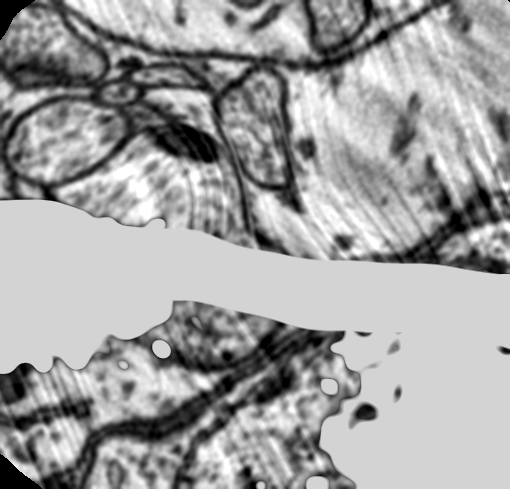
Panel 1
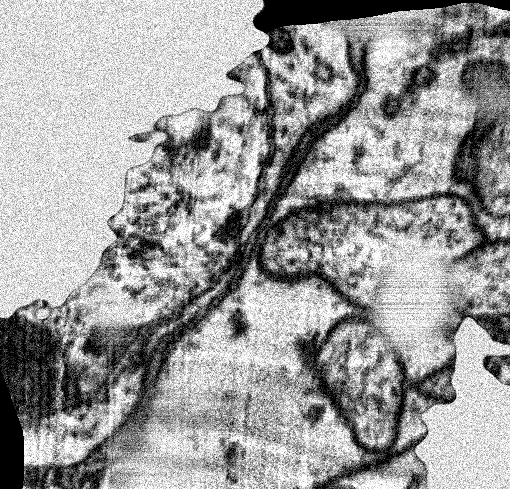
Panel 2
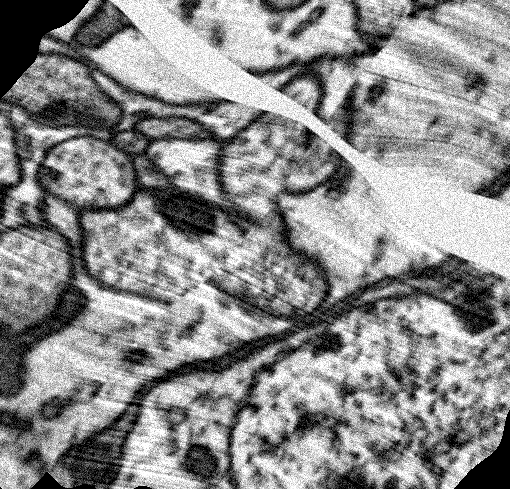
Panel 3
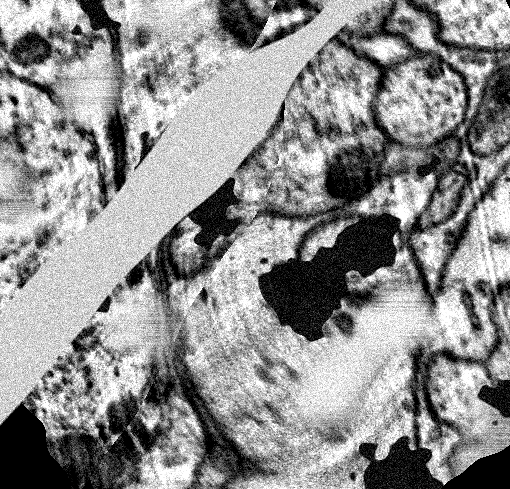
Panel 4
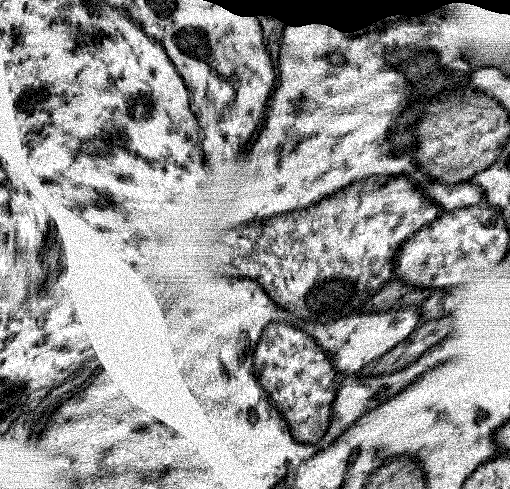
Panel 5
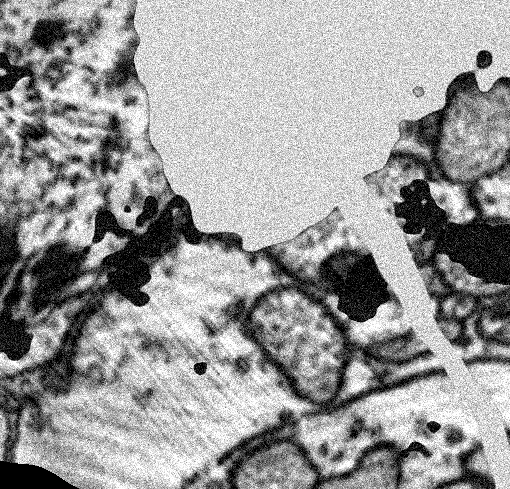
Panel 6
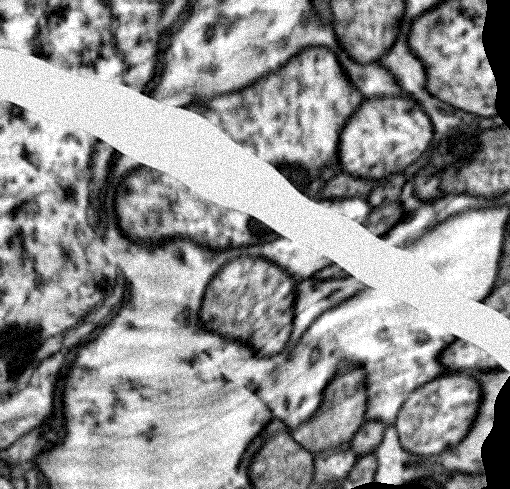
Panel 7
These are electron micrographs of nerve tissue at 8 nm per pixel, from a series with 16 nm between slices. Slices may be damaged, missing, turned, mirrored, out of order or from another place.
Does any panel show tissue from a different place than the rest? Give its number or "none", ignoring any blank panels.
none

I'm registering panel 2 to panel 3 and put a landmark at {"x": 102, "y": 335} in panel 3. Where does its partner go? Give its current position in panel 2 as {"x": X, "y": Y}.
{"x": 425, "y": 154}

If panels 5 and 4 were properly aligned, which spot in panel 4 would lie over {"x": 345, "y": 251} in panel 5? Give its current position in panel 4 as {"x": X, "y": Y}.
{"x": 335, "y": 121}

